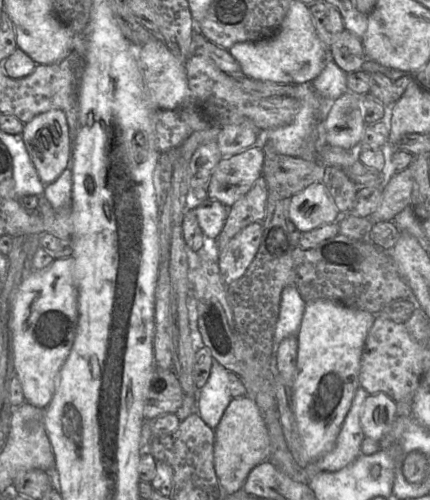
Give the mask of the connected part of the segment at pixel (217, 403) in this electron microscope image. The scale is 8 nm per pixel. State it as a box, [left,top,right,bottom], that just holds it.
[196,361,233,430]

